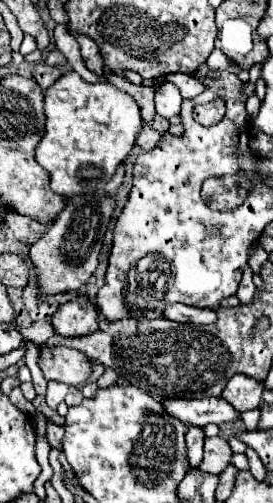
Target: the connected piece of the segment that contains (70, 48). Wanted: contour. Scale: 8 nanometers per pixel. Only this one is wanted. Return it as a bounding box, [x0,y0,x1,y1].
[53,26,105,82]

